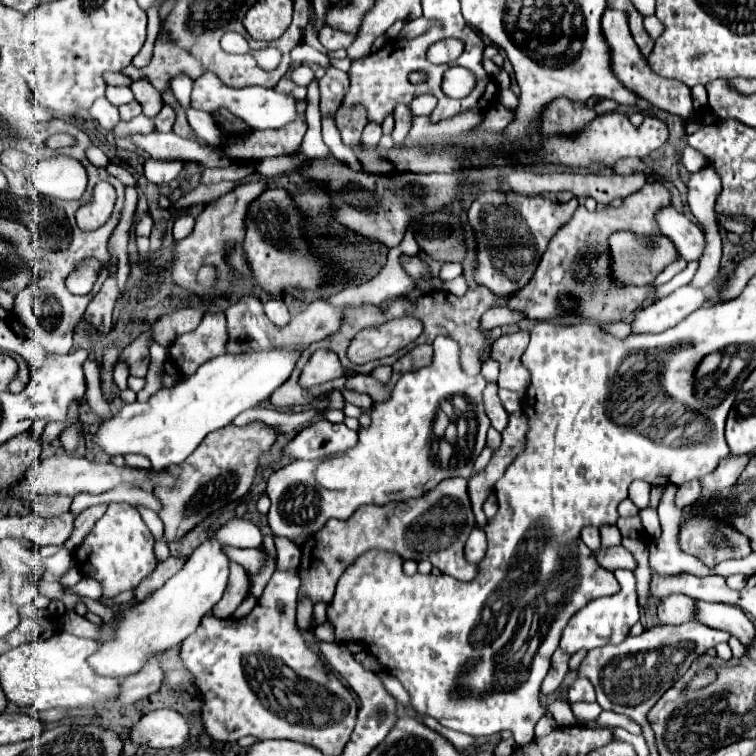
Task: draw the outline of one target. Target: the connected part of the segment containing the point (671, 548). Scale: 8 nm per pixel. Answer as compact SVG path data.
M662 528L662 536L652 542L650 546L650 570L658 572L658 576L678 574L678 572L690 572L694 576L706 576L714 574L714 570L708 570L698 558L692 558L684 554L676 544L676 532L678 528Z

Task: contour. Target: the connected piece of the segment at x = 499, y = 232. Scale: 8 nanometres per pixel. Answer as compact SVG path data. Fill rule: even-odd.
M486 192L480 194L470 210L468 220L478 236L478 266L476 282L488 286L498 298L508 298L522 290L536 272L540 258L560 226L564 226L576 212L579 200L576 196L566 202L552 202L544 196L520 196L514 192Z

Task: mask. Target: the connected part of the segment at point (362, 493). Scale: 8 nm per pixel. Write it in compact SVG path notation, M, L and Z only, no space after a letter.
M438 336L434 340L432 364L402 374L390 394L392 398L372 404L372 424L358 430L358 444L354 448L336 458L290 462L268 478L266 494L272 500L268 524L272 532L290 540L300 534L314 534L330 518L348 520L364 504L384 506L392 500L418 498L444 478L468 478L470 470L442 468L436 462L432 454L432 424L444 398L452 394L464 396L466 392L482 396L486 385L482 374L464 374L458 342Z

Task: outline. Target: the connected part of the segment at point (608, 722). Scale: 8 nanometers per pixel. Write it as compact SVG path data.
M603 710L597 719L601 726L622 727L632 734L642 734L641 726L627 716Z

